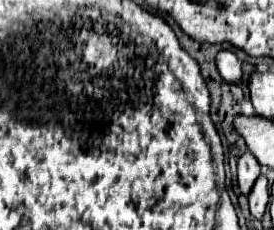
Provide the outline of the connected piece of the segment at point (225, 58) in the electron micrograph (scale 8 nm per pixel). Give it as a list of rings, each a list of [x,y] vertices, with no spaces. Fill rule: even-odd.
[[[220,50],[216,54],[216,66],[218,66],[220,76],[226,82],[232,82],[232,84],[238,84],[240,82],[240,78],[242,78],[240,60],[238,60],[238,56],[232,50]]]

